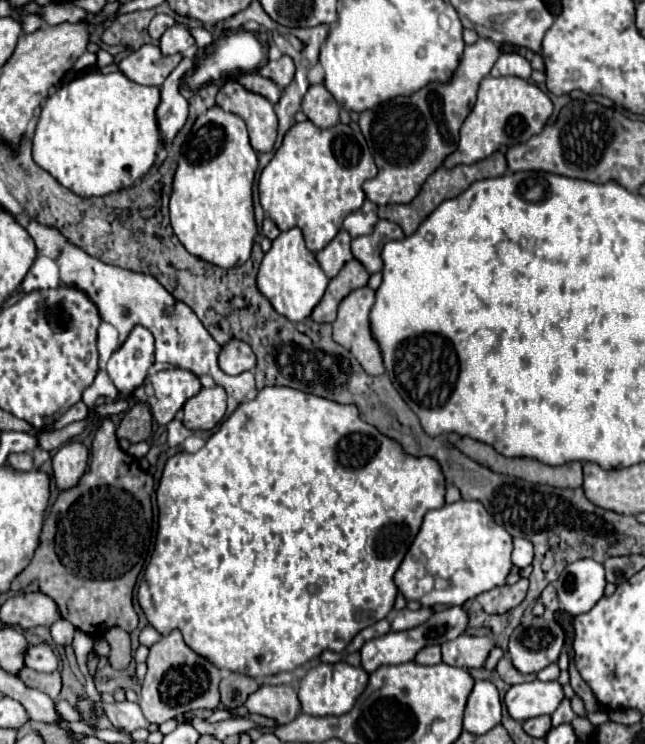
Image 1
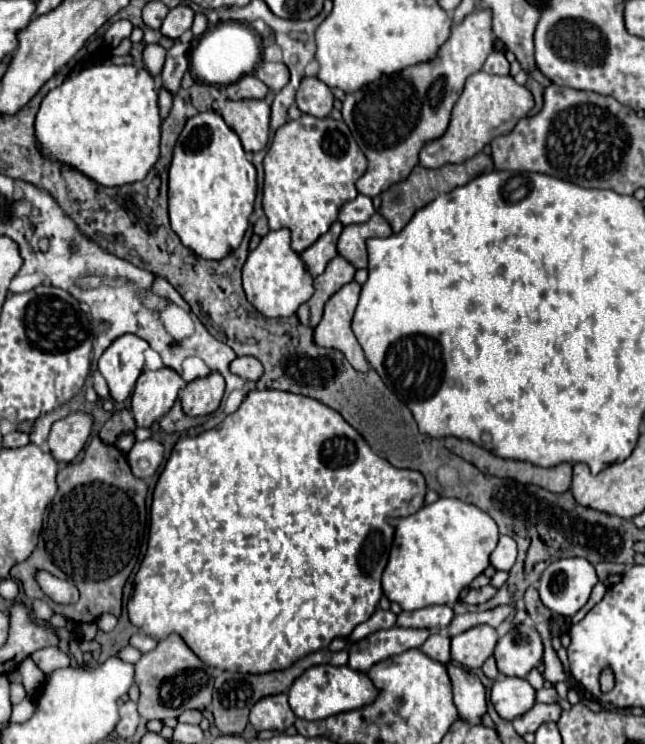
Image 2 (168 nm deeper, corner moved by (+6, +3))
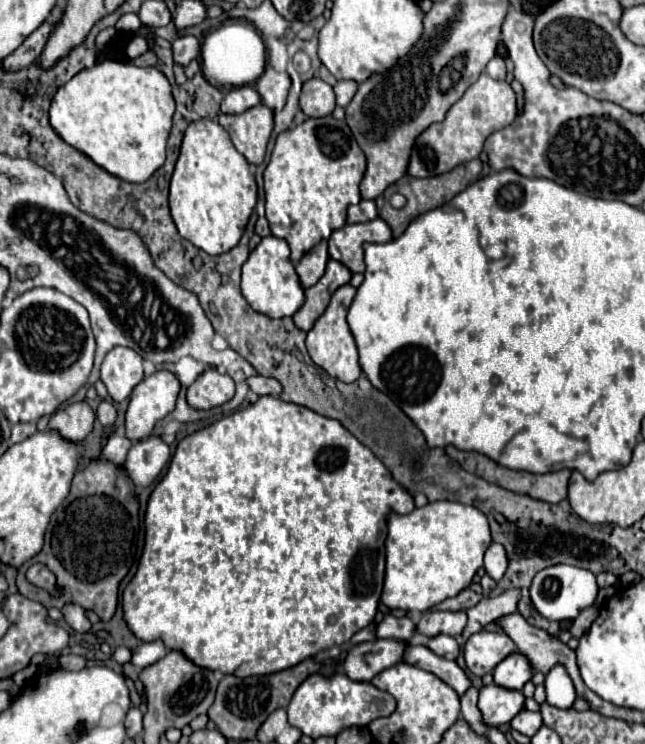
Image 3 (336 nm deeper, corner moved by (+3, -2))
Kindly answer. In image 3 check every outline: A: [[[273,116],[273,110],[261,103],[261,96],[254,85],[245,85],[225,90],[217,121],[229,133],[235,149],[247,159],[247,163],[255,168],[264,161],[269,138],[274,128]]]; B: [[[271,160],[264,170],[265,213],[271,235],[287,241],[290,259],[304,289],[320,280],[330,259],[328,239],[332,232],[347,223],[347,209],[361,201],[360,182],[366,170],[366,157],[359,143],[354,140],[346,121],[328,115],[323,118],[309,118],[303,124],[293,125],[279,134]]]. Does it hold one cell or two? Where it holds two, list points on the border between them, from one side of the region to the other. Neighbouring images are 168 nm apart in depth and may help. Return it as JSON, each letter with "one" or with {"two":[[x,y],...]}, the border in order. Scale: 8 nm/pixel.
{"A":{"two":[[260,103],[240,113],[219,113]]},"B":{"two":[[327,241],[324,239],[319,241],[295,265]]}}

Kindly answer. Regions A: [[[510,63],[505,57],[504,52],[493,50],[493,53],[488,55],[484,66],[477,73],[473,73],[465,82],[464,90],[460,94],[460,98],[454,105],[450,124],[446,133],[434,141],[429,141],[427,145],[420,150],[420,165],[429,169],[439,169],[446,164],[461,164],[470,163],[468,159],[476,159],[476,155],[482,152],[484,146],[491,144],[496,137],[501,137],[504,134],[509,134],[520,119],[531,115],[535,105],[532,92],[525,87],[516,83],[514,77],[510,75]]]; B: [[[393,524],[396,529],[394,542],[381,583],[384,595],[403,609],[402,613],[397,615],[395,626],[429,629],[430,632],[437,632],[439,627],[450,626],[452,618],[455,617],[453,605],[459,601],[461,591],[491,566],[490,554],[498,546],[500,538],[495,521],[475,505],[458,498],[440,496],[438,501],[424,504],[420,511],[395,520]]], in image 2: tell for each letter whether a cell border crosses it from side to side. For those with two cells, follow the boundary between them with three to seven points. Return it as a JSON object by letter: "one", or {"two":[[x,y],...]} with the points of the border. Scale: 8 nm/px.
{"A":{"two":[[480,70],[495,74],[509,75]]},"B":{"two":[[452,607],[447,604],[434,604],[414,610],[402,610]]}}

